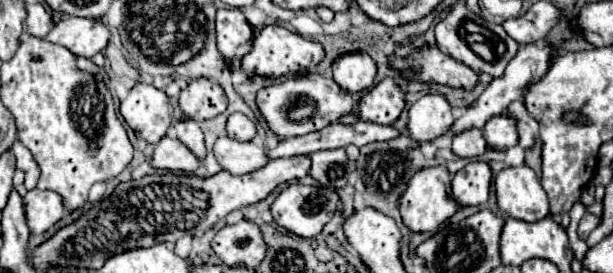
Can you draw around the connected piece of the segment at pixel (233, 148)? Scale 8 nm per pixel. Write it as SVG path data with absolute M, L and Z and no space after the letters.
M220 137L214 145L214 155L218 163L232 175L252 173L268 165L270 157L264 147L254 145L252 141L236 141L230 137Z

